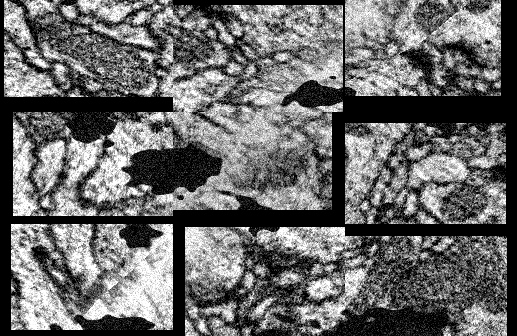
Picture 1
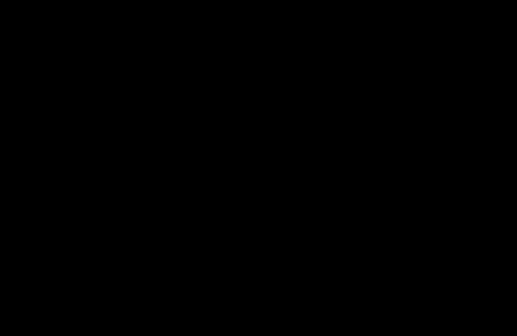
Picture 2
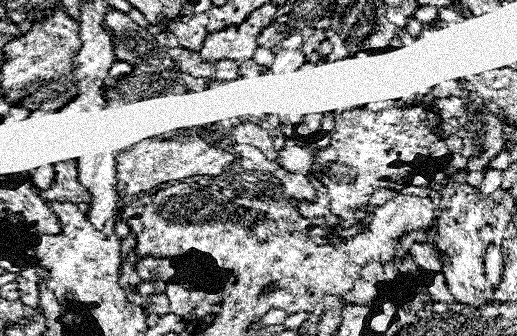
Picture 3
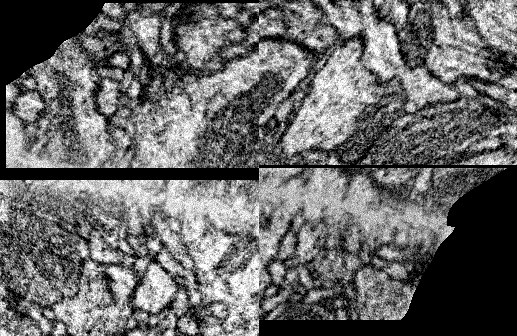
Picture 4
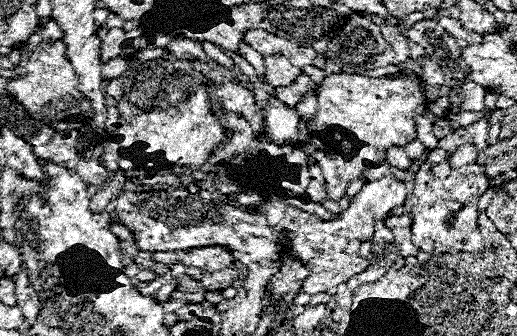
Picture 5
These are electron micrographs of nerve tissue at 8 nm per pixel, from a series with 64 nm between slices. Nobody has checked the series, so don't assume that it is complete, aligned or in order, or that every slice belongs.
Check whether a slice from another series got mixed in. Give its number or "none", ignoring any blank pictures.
none

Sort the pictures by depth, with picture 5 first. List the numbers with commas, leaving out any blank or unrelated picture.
5, 3, 4, 1

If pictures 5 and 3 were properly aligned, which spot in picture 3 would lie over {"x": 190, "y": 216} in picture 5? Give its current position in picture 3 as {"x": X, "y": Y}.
{"x": 184, "y": 209}

